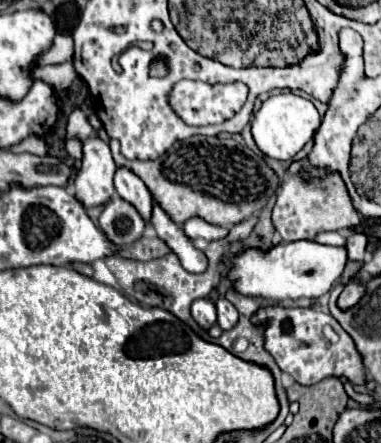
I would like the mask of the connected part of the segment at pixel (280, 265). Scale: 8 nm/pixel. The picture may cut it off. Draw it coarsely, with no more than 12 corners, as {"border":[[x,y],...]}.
{"border":[[315,240],[227,252],[231,290],[267,302],[319,298],[345,246]]}

